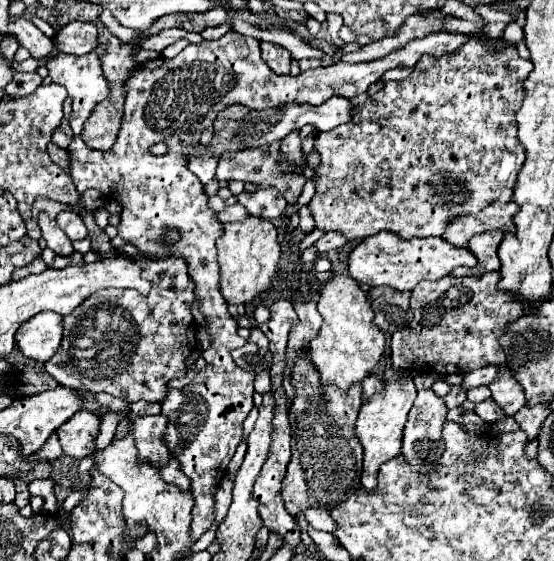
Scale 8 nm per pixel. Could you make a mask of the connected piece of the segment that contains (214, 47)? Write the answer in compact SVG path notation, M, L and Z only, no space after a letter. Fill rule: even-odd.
M234 30L226 32L220 40L202 40L200 44L188 44L180 54L174 58L156 58L152 62L146 62L138 66L138 72L126 82L126 110L124 110L124 120L122 128L118 134L118 140L110 152L98 152L90 146L84 144L80 136L80 122L86 122L86 117L92 114L94 106L108 96L106 88L106 78L102 76L102 66L98 66L98 56L96 52L88 52L84 56L74 56L74 54L56 54L46 62L48 76L54 84L62 84L68 90L68 96L72 98L72 116L70 116L70 126L74 130L72 144L66 148L68 158L70 158L70 176L72 182L76 184L78 192L84 192L88 188L100 190L106 198L116 200L122 204L122 220L118 224L118 234L138 246L142 252L146 252L150 258L166 258L172 254L182 256L188 262L188 272L196 284L196 296L200 298L200 310L208 318L208 332L212 334L212 346L204 352L206 368L196 374L196 378L184 386L182 390L168 390L164 400L160 402L162 414L168 418L166 432L162 434L162 440L166 448L170 448L170 454L180 462L180 470L190 478L190 494L194 496L194 508L192 508L192 524L190 524L190 538L196 542L214 522L214 492L220 480L226 476L228 464L236 452L236 446L242 440L242 422L246 420L248 412L252 410L252 394L254 394L254 370L244 370L240 368L230 352L234 348L240 348L246 344L244 338L236 334L238 326L234 318L228 312L228 304L220 294L218 288L218 262L216 262L216 240L222 234L222 224L216 218L216 212L208 208L208 196L202 192L202 184L198 176L194 176L186 168L186 158L182 156L182 148L194 146L200 142L200 134L214 124L214 118L218 112L230 104L244 104L250 110L262 110L262 108L278 108L278 104L288 104L288 102L300 102L300 104L322 104L326 102L332 94L336 96L356 96L360 92L366 92L370 84L378 82L380 76L386 70L392 68L414 68L416 62L428 54L432 58L440 58L444 54L456 52L464 42L468 42L468 34L450 34L450 32L432 32L420 40L410 40L406 46L402 46L396 52L390 52L378 60L372 62L362 62L362 64L348 64L348 62L338 62L328 68L316 68L316 70L306 70L298 76L278 76L270 72L270 68L264 64L261 58L260 42L238 34ZM156 144L166 144L168 154L158 156L152 152L152 146ZM166 228L178 228L182 232L182 238L174 246L164 246L162 244L162 232Z

